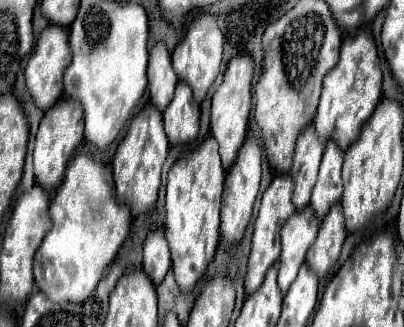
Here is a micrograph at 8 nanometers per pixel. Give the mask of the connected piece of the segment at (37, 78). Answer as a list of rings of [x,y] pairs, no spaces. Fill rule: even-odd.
[[[49,25],[41,31],[35,49],[27,61],[25,67],[25,81],[27,81],[27,89],[33,97],[33,103],[47,111],[63,93],[63,71],[67,69],[67,65],[71,63],[71,49],[69,49],[69,35],[61,25]]]

